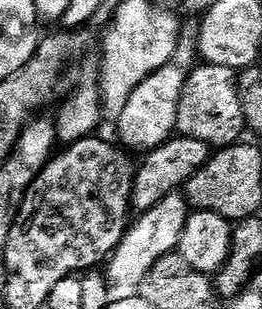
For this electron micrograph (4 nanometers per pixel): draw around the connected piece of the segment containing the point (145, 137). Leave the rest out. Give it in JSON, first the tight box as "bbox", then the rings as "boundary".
{"bbox":[115,26,199,153],"boundary":[[[186,26],[177,41],[172,61],[163,65],[163,69],[151,73],[147,77],[147,81],[143,81],[143,85],[139,85],[139,89],[135,89],[135,93],[131,93],[123,113],[115,120],[118,135],[116,138],[122,148],[128,149],[130,152],[148,153],[166,143],[168,139],[174,138],[179,97],[183,97],[183,85],[199,59],[195,50],[196,42],[197,27]]]}

